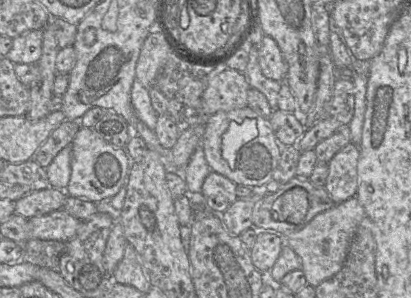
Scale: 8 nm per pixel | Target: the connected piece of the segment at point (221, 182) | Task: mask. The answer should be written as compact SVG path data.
M210 171L202 185L204 206L214 213L223 213L238 199L236 188L237 185L227 177Z

